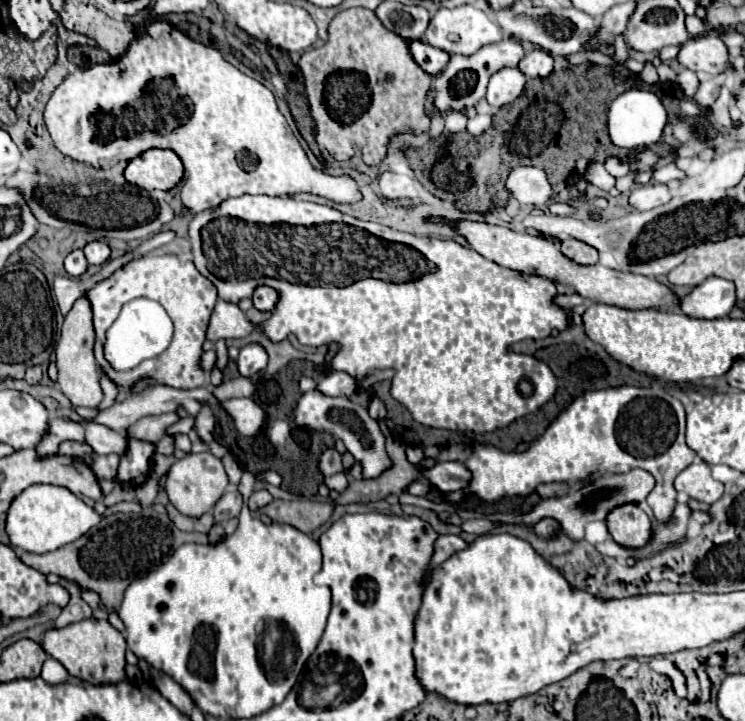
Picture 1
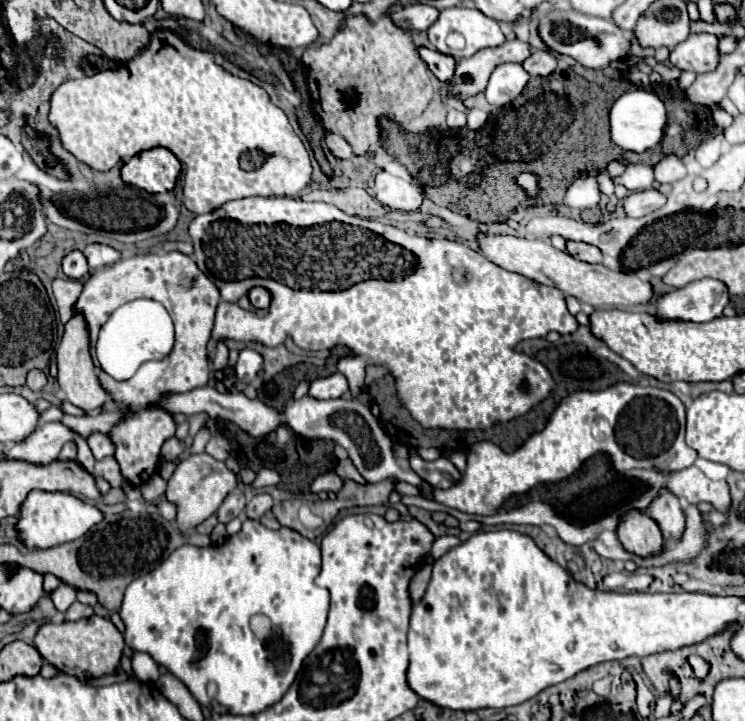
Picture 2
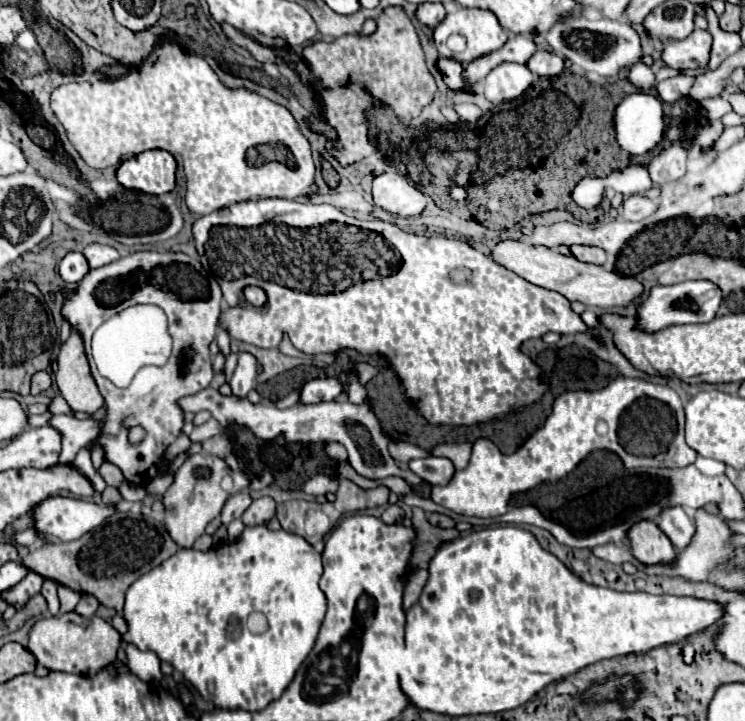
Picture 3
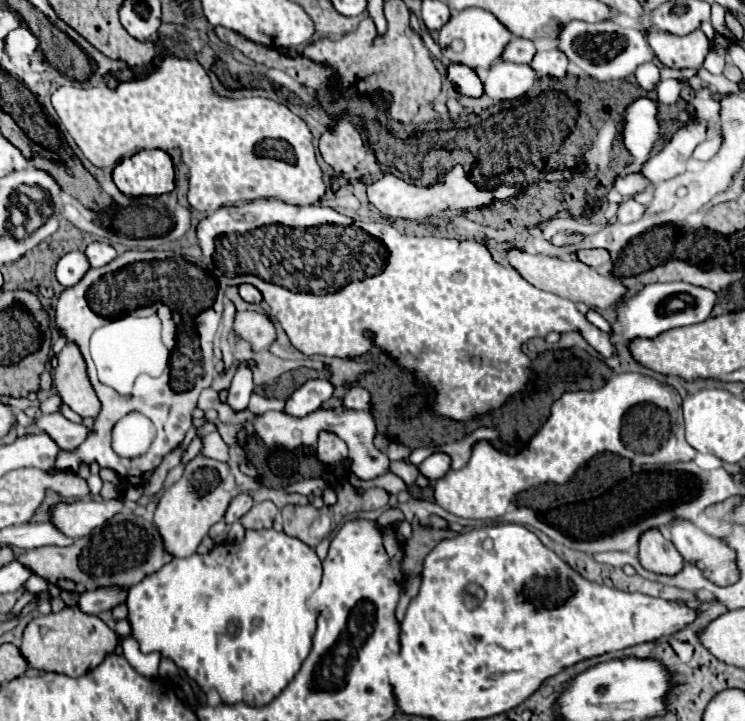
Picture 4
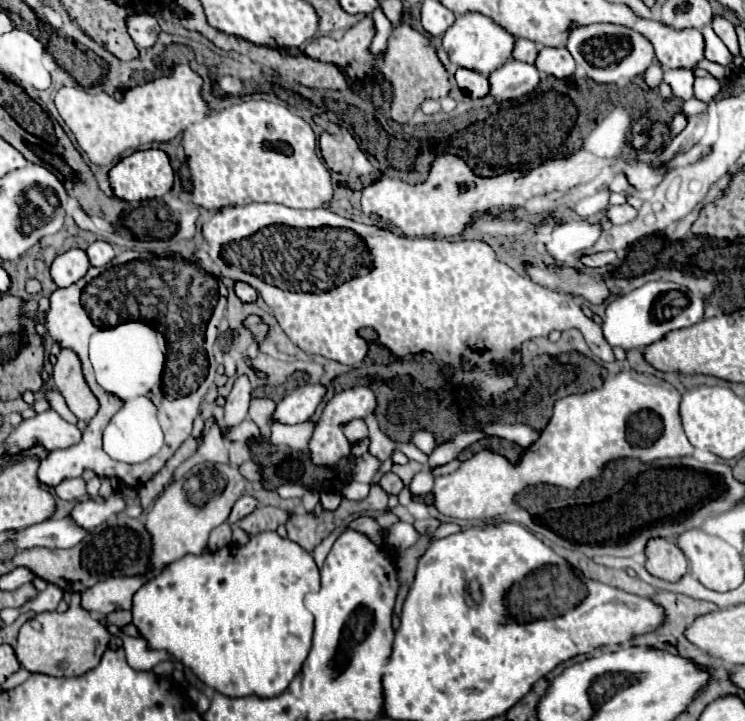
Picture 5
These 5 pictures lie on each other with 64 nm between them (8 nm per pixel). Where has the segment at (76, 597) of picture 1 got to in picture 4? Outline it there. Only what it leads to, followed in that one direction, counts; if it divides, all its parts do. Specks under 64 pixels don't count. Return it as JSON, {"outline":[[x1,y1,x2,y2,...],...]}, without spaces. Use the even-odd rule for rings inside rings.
{"outline":[[98,586,96,590,80,594,78,606,86,614,100,614,124,604,128,598,128,588,124,586]]}

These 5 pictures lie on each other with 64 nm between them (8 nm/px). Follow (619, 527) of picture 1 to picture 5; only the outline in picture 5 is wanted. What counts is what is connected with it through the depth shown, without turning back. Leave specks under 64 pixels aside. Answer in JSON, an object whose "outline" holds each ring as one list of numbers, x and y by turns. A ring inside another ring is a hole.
{"outline":[[650,540,646,546,646,556,646,570,666,582,678,582,688,572,688,558,684,558,684,552,668,540]]}

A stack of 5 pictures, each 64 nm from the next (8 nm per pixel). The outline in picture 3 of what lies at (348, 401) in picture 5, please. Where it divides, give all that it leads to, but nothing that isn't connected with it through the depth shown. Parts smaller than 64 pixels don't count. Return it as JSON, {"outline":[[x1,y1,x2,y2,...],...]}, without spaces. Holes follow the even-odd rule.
{"outline":[[350,374,349,378,349,392,348,399,351,403,361,405,366,402,365,386,358,382,356,374]]}

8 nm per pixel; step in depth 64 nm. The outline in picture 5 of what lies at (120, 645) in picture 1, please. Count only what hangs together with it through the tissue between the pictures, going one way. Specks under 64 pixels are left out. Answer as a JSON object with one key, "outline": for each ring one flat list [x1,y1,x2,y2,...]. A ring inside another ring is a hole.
{"outline":[[70,606,66,612,40,612,28,620,18,632,14,652,20,666,32,674,46,674,54,678,82,676,98,666,108,638,108,630,82,606]]}

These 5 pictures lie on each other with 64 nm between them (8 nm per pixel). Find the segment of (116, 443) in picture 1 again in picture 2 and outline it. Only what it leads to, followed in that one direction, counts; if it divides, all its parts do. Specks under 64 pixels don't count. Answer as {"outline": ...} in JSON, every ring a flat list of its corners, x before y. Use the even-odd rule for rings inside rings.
{"outline":[[92,434,88,438,88,446,90,446,96,460,102,460,102,458,114,454,114,444,110,444,112,440,108,440,108,438,110,436,106,436,106,434]]}

